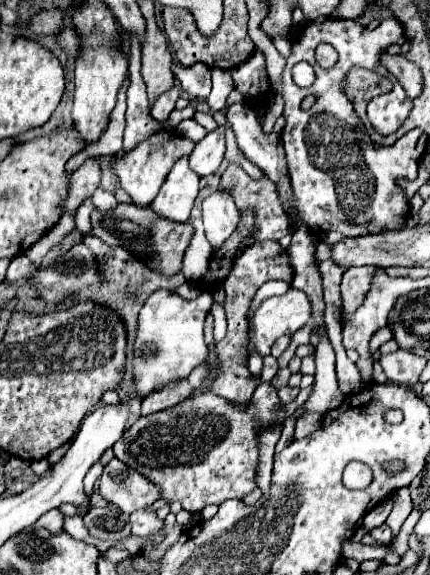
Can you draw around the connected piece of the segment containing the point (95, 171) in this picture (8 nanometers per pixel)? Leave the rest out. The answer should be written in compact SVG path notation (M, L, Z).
M93 158L87 159L82 166L70 175L68 194L62 202L62 214L74 212L86 198L94 194L100 184L100 166Z

